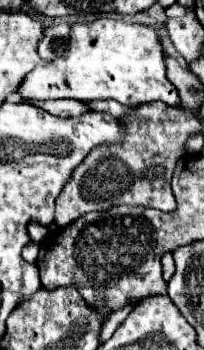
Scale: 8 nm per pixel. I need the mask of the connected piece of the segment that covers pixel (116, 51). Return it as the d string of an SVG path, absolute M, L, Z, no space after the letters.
M123 19L51 25L45 29L45 37L39 41L39 57L45 63L35 67L17 89L17 95L23 99L115 99L121 105L131 107L163 101L169 107L179 107L177 89L165 75L163 45L151 25L129 23Z

